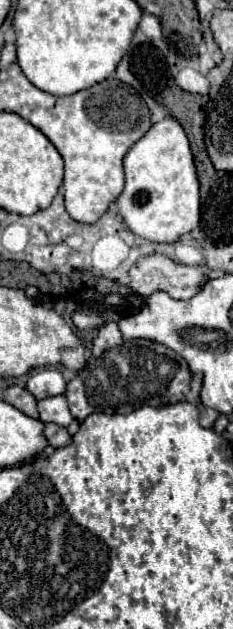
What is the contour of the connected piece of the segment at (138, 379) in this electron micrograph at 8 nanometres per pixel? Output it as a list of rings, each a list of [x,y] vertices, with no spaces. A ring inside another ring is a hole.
[[[117,322],[99,328],[93,340],[93,356],[87,366],[67,384],[65,392],[73,418],[85,420],[89,414],[127,414],[143,404],[159,408],[191,400],[191,382],[185,382],[185,360],[173,350],[149,340],[125,340]]]

